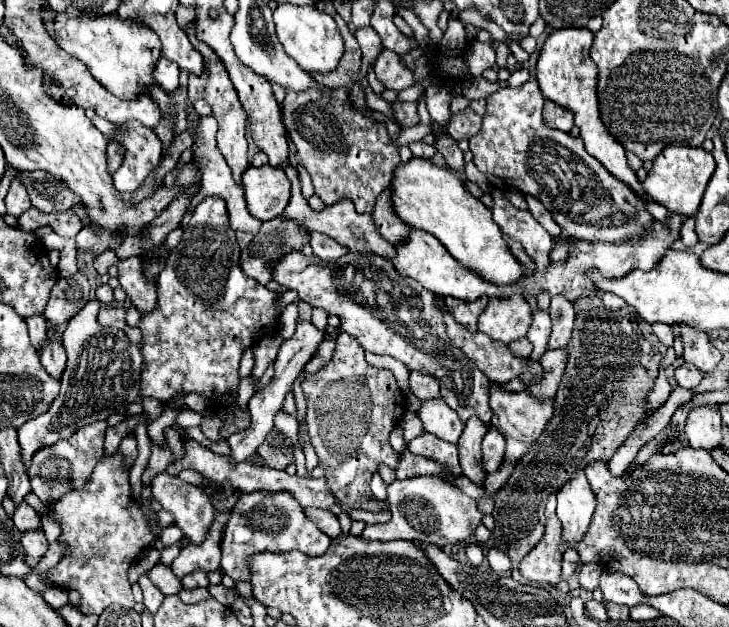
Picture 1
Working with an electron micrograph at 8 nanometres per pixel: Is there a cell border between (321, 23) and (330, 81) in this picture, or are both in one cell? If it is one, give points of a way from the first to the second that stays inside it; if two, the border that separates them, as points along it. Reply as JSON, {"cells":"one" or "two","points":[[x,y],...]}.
{"cells":"two","points":[[308,71],[320,73],[333,71],[337,64],[340,63],[341,56],[344,55],[344,40],[334,17]]}

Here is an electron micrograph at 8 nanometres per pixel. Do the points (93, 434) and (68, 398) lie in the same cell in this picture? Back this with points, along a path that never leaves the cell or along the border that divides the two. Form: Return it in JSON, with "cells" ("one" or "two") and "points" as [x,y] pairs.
{"cells":"two","points":[[26,469],[30,466],[33,454],[37,450],[52,446],[59,442],[59,440],[70,438],[79,428],[97,423],[98,421],[105,421]]}

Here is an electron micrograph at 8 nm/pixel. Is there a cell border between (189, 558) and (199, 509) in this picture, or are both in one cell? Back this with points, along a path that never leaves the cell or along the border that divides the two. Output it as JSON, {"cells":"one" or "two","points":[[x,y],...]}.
{"cells":"two","points":[[190,543],[200,544],[208,537],[208,531],[213,523],[214,509],[216,507]]}

